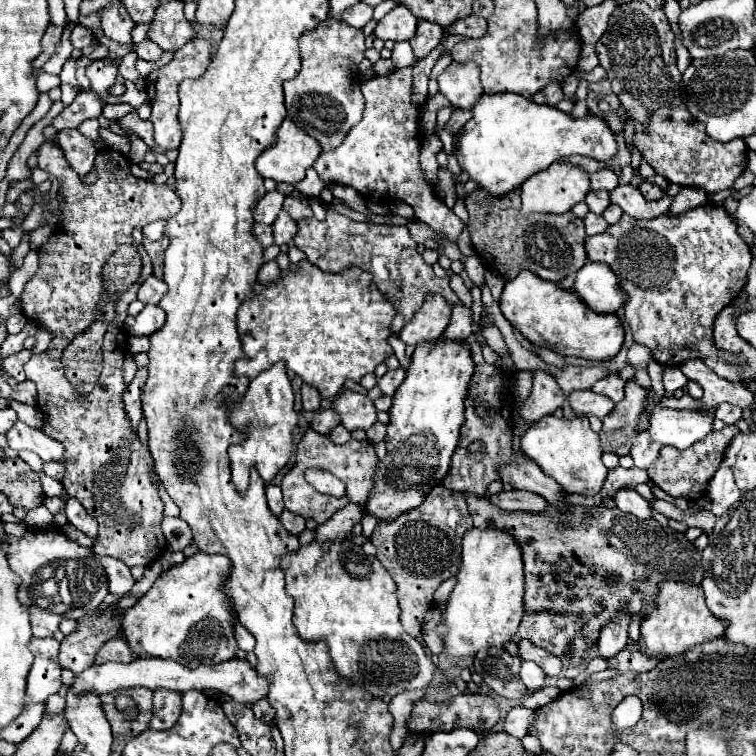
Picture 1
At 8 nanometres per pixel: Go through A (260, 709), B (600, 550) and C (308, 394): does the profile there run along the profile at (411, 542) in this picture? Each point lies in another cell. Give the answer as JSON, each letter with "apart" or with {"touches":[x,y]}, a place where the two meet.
{"A":"apart","B":{"touches":[469,511]},"C":"apart"}

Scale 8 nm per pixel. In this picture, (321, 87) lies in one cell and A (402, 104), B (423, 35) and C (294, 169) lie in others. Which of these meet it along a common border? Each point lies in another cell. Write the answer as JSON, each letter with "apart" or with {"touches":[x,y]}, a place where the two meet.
{"A":{"touches":[354,124]},"B":"apart","C":{"touches":[305,132]}}

